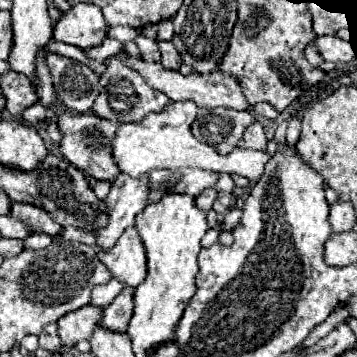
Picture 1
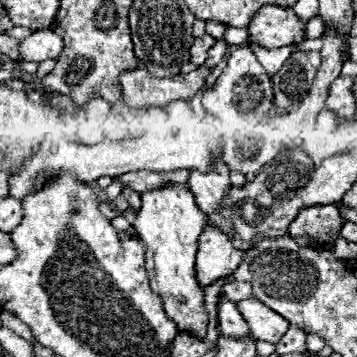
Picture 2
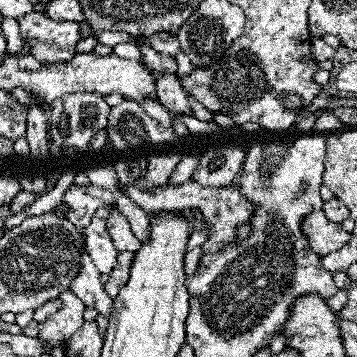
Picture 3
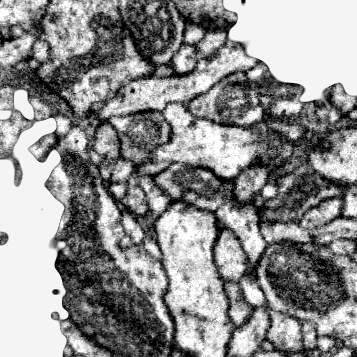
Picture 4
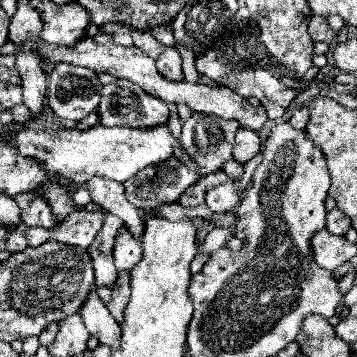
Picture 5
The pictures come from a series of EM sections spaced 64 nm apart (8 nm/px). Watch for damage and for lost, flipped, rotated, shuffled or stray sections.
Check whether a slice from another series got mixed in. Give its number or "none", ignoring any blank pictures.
none

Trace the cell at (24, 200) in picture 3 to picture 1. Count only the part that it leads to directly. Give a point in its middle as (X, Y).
(8, 247)

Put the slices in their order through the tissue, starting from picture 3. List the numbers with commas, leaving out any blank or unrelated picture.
3, 5, 4, 1, 2

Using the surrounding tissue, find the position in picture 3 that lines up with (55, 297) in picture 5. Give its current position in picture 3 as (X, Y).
(52, 271)

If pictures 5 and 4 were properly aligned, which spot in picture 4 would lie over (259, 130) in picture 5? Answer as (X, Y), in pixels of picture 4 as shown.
(97, 130)

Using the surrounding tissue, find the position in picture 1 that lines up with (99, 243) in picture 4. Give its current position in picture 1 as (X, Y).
(257, 243)

